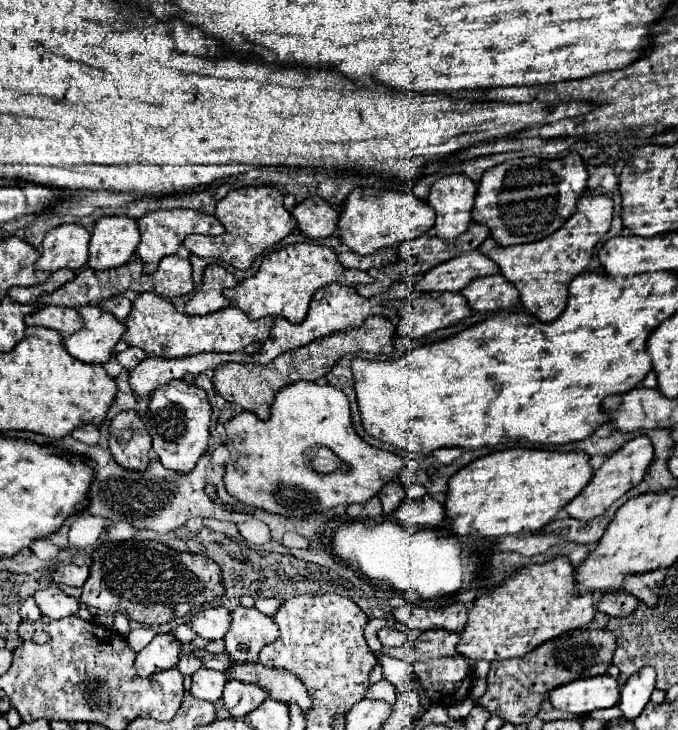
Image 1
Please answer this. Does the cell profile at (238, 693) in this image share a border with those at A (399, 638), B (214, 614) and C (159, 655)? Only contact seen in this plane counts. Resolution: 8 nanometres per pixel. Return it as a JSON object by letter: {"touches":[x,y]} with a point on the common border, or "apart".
{"A":"apart","B":"apart","C":"apart"}

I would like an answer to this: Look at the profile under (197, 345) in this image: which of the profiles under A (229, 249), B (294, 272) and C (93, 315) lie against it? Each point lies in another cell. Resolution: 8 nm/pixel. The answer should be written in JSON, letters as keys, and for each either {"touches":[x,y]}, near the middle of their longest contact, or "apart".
{"A":"apart","B":{"touches":[247,315]},"C":{"touches":[124,331]}}

